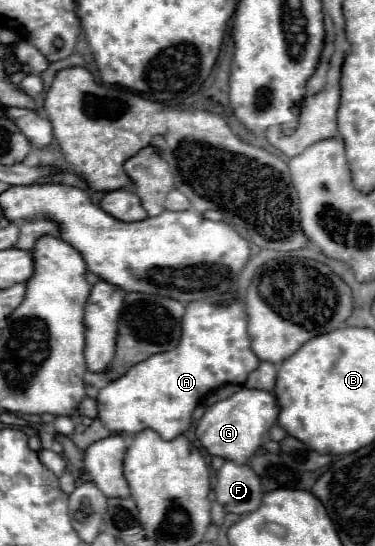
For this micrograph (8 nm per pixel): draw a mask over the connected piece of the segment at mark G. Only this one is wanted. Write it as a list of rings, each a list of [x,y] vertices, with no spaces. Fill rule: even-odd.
[[[243,386],[239,392],[207,408],[207,412],[201,416],[195,428],[195,436],[209,454],[233,462],[247,462],[261,446],[267,430],[277,422],[277,416],[279,416],[279,404],[273,392],[253,390]]]

